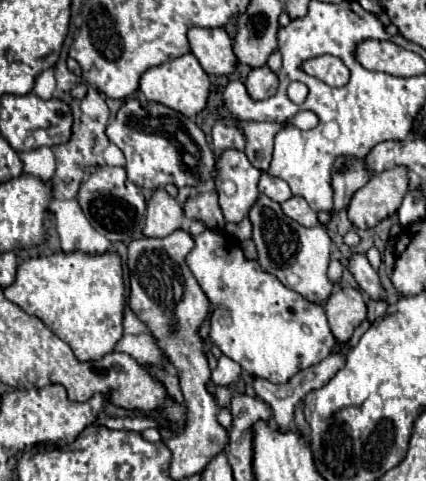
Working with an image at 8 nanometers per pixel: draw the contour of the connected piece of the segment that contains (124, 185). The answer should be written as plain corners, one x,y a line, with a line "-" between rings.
100,166
92,172
92,176
80,186
78,204
88,218
88,222
108,240
132,240
142,234
144,220
146,220
146,202
140,194
140,188
126,178
124,168

